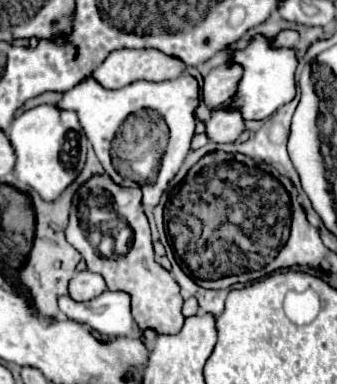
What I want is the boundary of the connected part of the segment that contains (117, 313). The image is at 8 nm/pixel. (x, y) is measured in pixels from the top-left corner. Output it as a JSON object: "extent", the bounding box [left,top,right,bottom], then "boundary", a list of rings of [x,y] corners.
{"extent":[59,292,133,336],"boundary":[[[103,292],[87,302],[75,302],[71,296],[59,298],[61,312],[87,328],[107,336],[133,336],[131,296],[127,292]]]}

